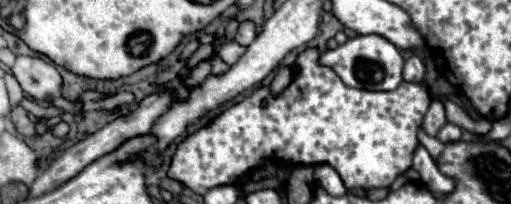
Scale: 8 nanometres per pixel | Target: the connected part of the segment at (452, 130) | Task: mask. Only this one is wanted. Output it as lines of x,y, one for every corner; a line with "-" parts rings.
446,123
438,133
436,133
436,139
442,141
442,143
452,143
452,141
458,141
462,135
462,129
452,125
452,123

